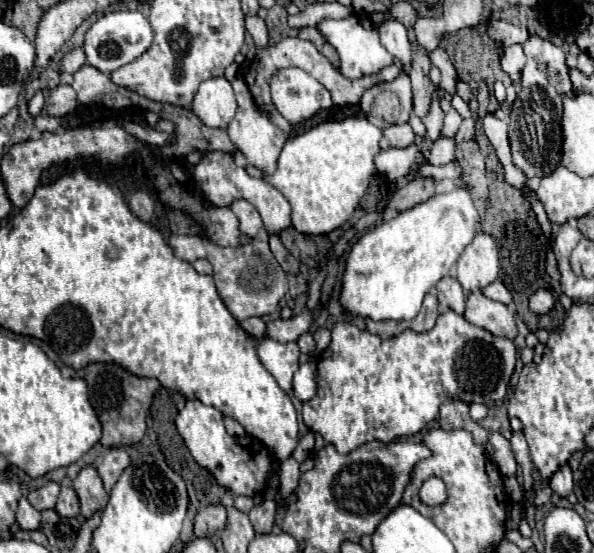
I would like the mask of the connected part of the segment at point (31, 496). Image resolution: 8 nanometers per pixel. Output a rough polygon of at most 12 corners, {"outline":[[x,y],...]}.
{"outline":[[48,482],[28,492],[36,510],[54,508],[60,486]]}

